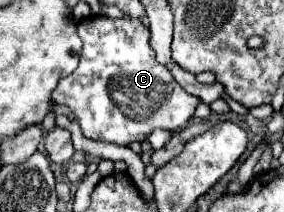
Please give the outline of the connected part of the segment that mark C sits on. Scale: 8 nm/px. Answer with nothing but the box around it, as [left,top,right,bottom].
[52,16,200,146]

